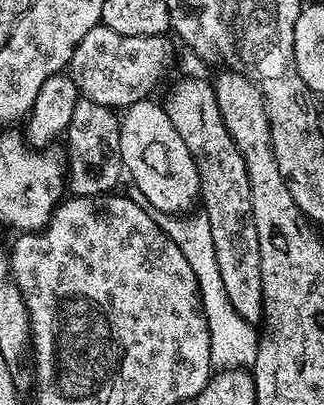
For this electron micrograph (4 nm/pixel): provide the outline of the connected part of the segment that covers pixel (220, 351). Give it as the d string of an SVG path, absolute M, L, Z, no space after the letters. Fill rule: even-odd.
M143 204L146 215L154 219L154 223L167 235L175 246L182 251L186 261L194 271L195 279L199 284L201 309L207 320L208 334L211 343L211 363L218 371L238 371L250 369L257 359L257 347L260 333L256 327L243 320L238 311L234 311L233 303L226 294L222 275L219 274L217 255L214 250L214 239L210 232L210 223L203 207L195 208L190 214L181 215L159 211L152 204Z

